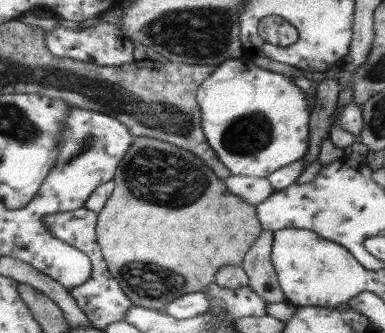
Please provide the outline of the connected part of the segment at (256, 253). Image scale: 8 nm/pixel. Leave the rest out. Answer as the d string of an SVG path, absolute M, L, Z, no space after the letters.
M262 230L254 245L247 251L241 267L249 279L249 286L267 303L286 301L281 287L278 285L277 273L272 260L273 233Z

